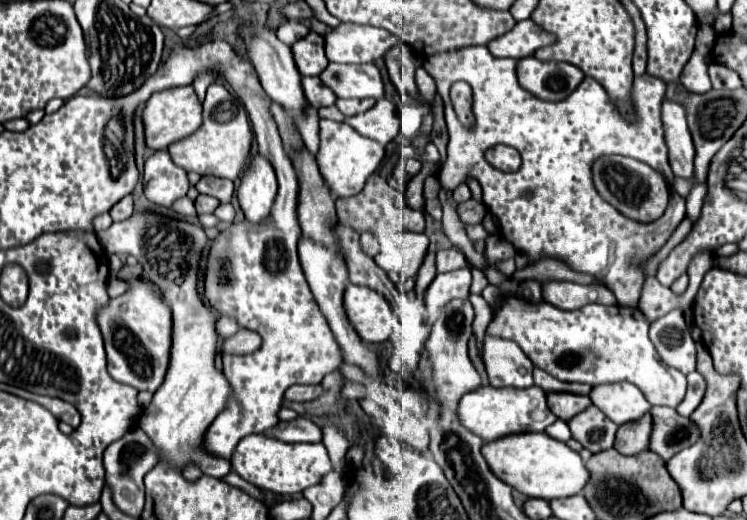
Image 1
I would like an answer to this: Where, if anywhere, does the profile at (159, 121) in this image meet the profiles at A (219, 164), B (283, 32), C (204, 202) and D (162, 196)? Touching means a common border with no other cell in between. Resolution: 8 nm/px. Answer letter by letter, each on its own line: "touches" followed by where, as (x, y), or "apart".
A: touches (193, 131)
B: apart
C: apart
D: touches (158, 150)

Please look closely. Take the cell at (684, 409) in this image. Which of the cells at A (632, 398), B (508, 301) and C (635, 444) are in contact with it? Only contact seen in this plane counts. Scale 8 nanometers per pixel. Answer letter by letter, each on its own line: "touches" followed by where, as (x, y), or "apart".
A: apart
B: touches (681, 401)
C: apart

